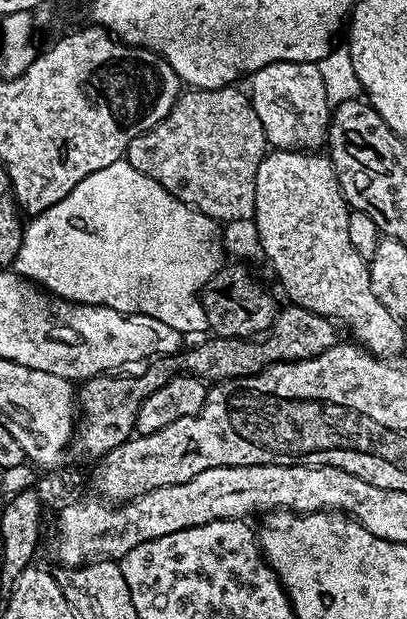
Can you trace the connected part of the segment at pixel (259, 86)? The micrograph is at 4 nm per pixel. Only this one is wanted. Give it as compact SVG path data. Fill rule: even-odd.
M310 61L273 63L258 69L250 81L251 106L253 111L257 111L257 119L261 119L261 127L267 136L268 146L276 150L296 151L319 151L324 148L329 106L318 64Z

